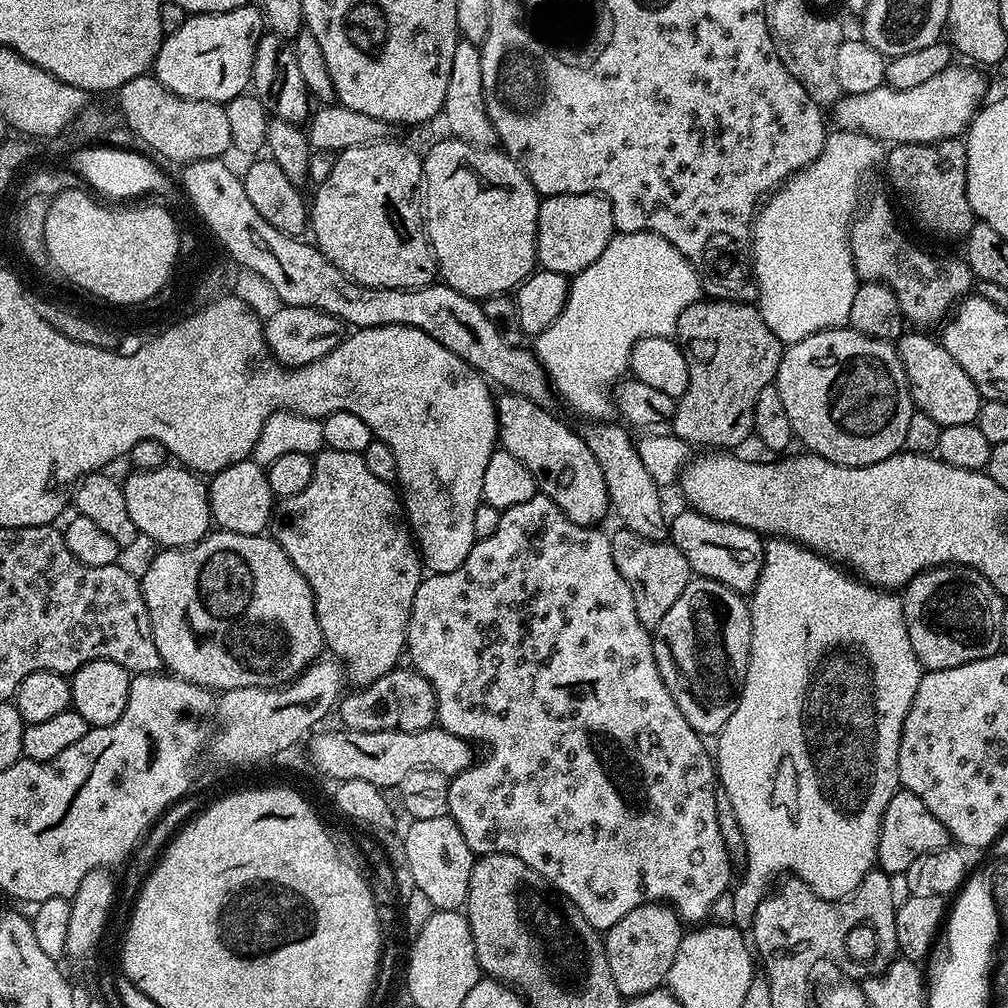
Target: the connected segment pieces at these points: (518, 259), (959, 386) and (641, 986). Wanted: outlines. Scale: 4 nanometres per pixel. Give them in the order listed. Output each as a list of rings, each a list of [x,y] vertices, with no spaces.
[[[447,139],[438,141],[428,153],[425,151],[422,156],[422,193],[424,192],[425,208],[423,208],[423,211],[426,213],[428,242],[432,245],[432,253],[436,255],[438,272],[443,283],[447,284],[449,288],[458,290],[464,296],[470,296],[477,302],[484,302],[487,296],[500,296],[503,292],[509,291],[508,293],[511,293],[519,288],[520,283],[527,276],[531,276],[537,267],[536,223],[538,222],[541,197],[538,195],[536,187],[530,182],[530,178],[526,175],[524,169],[509,153],[497,150],[495,147],[479,148],[473,144],[467,144],[465,140]]]
[[[905,331],[904,335],[895,341],[896,352],[902,358],[902,366],[906,370],[913,405],[919,411],[930,414],[934,422],[946,428],[975,424],[982,403],[978,386],[974,386],[970,374],[962,370],[960,363],[950,358],[950,354],[939,339],[931,340],[920,332],[923,331]]]
[[[663,902],[643,904],[618,918],[618,922],[603,933],[602,939],[606,962],[610,962],[610,974],[614,974],[614,986],[618,986],[621,997],[631,998],[657,991],[670,974],[678,944],[685,933],[680,917]]]

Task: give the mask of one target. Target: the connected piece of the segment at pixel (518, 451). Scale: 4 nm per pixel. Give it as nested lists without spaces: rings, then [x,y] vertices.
[[[504,392],[501,397],[496,400],[499,447],[514,454],[518,462],[522,462],[526,470],[530,470],[530,474],[536,477],[539,491],[549,496],[570,522],[580,525],[599,525],[601,523],[599,520],[610,512],[606,478],[602,474],[602,466],[598,466],[598,458],[594,458],[590,446],[586,446],[583,435],[577,429],[575,432],[574,429],[567,428],[558,417],[548,413],[547,407],[534,403],[530,398],[513,392]]]

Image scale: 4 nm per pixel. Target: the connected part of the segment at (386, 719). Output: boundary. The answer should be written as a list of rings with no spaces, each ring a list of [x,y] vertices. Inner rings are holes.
[[[397,666],[374,682],[349,691],[338,704],[338,713],[350,732],[421,732],[437,723],[436,695],[421,672]]]

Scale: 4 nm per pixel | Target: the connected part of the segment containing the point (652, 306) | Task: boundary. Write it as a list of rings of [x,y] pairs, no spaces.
[[[622,232],[613,235],[612,240],[606,246],[606,250],[602,250],[602,254],[590,266],[586,266],[586,270],[576,273],[571,277],[568,286],[568,301],[562,310],[562,314],[558,314],[558,318],[554,318],[554,322],[550,322],[550,326],[541,336],[535,337],[534,351],[536,357],[540,359],[540,363],[544,366],[544,371],[548,373],[549,381],[554,389],[555,395],[560,396],[573,408],[576,412],[588,416],[589,421],[604,422],[609,419],[610,414],[613,415],[614,403],[613,397],[610,395],[609,389],[613,387],[629,371],[628,359],[632,357],[632,347],[636,345],[637,340],[646,338],[647,336],[666,336],[671,337],[676,330],[676,323],[682,314],[682,310],[686,306],[696,303],[701,299],[702,289],[696,274],[695,268],[688,263],[688,260],[680,253],[665,236],[660,236],[656,232]]]

